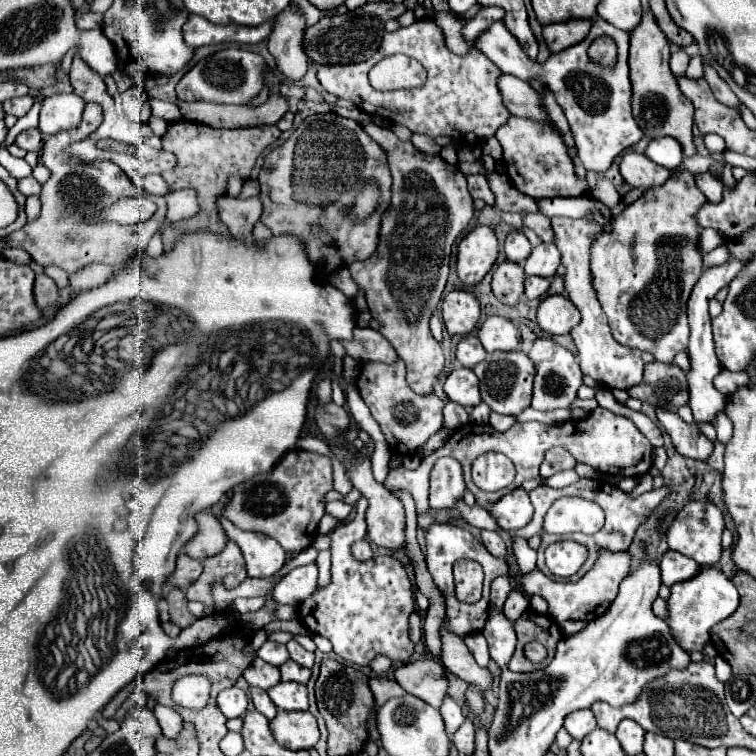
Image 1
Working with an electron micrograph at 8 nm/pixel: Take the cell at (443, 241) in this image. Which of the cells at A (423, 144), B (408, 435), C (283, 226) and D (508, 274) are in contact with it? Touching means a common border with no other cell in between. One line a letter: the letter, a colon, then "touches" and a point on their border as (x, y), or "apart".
A: touches (420, 151)
B: touches (408, 384)
C: touches (390, 190)
D: apart

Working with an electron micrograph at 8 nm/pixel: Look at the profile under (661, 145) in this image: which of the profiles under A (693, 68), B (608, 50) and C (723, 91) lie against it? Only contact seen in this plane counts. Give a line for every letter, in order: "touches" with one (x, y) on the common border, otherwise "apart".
A: apart
B: apart
C: apart

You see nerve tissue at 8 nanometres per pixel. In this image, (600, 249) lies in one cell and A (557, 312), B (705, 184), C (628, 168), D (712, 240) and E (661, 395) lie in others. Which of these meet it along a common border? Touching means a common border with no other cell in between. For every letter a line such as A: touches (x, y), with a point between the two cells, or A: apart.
A: apart
B: touches (698, 188)
C: touches (661, 184)
D: touches (697, 241)
E: touches (663, 362)

